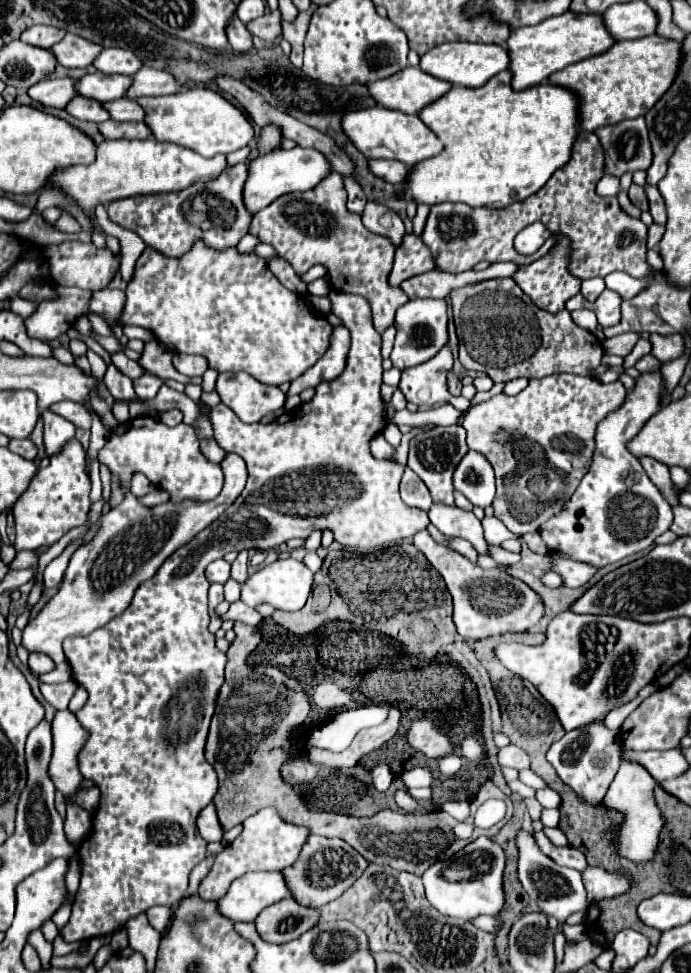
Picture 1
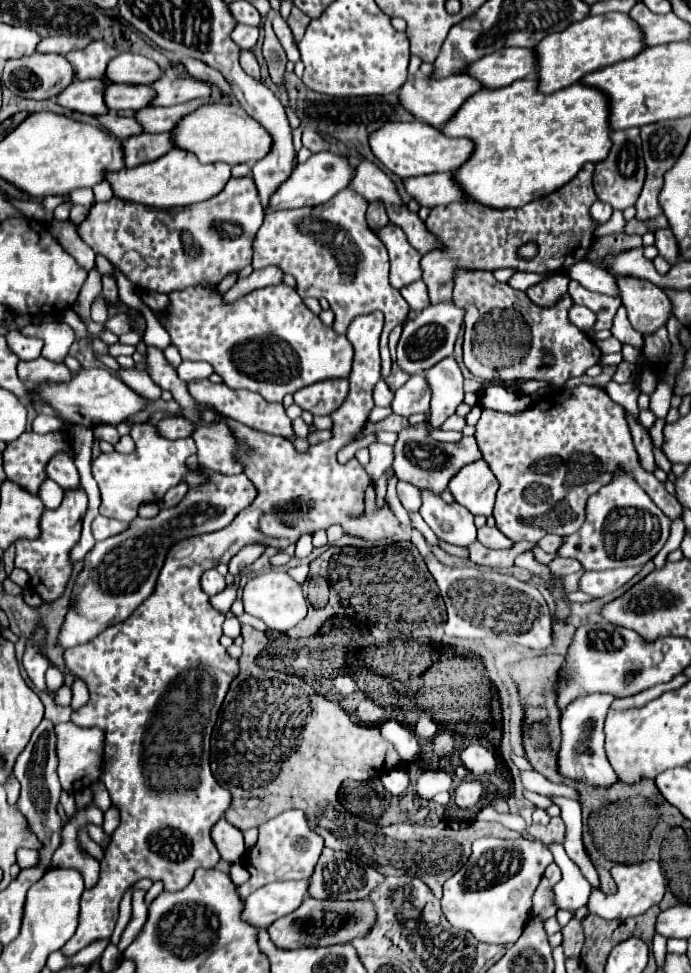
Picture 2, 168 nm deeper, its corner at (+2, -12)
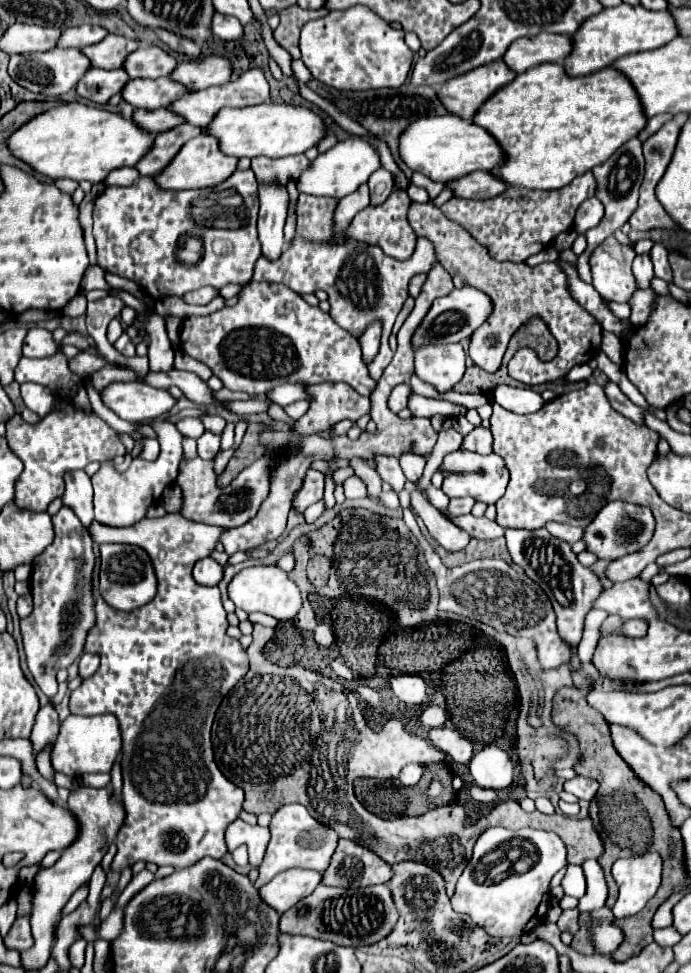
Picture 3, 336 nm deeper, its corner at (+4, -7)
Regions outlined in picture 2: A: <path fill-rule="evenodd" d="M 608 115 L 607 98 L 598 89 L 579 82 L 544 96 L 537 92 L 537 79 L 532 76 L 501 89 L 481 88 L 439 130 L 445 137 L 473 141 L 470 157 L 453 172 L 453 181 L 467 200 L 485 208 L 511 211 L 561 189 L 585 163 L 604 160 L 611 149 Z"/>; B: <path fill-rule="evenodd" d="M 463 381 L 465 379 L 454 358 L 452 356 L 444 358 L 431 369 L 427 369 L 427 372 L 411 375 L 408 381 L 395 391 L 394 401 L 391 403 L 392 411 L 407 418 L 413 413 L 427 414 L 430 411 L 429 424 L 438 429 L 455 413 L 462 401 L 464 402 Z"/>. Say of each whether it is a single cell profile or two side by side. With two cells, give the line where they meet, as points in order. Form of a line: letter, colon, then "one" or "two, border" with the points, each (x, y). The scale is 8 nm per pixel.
A: one
B: two, border (422, 373), (431, 390), (430, 410)

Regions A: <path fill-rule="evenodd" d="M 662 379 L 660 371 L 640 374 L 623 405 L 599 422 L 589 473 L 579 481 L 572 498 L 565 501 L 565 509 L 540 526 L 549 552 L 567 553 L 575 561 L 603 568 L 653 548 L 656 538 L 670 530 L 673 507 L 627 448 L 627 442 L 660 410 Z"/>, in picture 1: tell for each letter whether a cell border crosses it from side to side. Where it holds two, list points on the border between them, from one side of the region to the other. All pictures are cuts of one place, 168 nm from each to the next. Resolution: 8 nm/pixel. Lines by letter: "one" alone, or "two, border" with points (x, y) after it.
A: one

